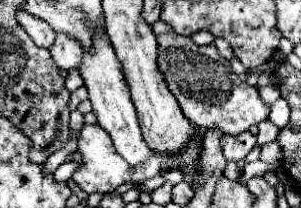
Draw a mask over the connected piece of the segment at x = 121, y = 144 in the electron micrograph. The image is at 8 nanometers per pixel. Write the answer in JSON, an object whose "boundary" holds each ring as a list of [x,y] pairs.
{"boundary":[[[98,34],[94,38],[94,50],[84,52],[84,62],[80,66],[80,76],[88,88],[92,112],[98,118],[98,124],[110,134],[116,152],[128,162],[128,164],[142,164],[142,160],[148,160],[152,156],[152,150],[148,144],[144,144],[144,136],[140,132],[136,108],[132,108],[132,98],[128,92],[128,86],[124,82],[124,74],[120,68],[120,60],[114,54],[114,48],[110,46],[110,40]]]}

